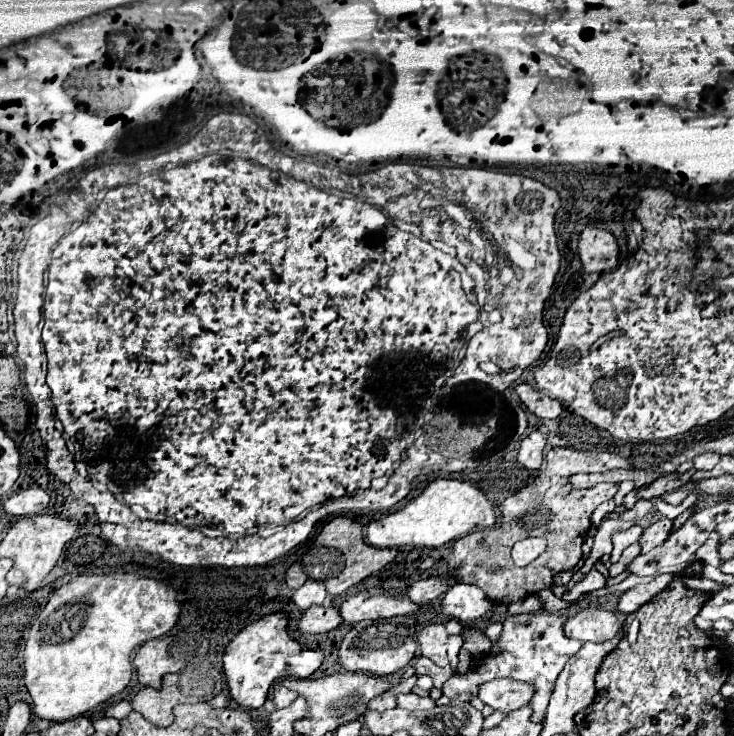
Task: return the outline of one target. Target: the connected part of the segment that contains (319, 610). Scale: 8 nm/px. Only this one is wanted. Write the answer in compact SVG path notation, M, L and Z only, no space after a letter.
M311 606L309 610L305 610L301 614L297 630L301 634L323 634L323 632L337 628L339 624L341 624L341 616L339 616L337 608L333 608L333 606L329 606L329 608Z

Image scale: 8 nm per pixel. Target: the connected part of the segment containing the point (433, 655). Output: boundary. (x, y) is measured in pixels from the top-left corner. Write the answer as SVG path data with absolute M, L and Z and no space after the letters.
M443 624L423 626L417 640L419 640L423 656L433 660L437 666L449 664L449 660L447 660L447 630Z

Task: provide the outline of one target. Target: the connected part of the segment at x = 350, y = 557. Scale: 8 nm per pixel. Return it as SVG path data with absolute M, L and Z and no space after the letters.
M336 516L331 522L327 522L327 524L323 526L321 534L315 538L315 544L317 544L317 546L335 548L335 550L339 550L339 552L345 556L343 570L341 570L335 578L325 578L325 588L327 588L329 594L343 594L343 592L349 590L351 586L359 584L363 578L379 572L385 564L389 564L389 562L397 556L397 550L387 550L387 548L383 550L383 548L375 548L375 546L365 544L361 526L345 516Z

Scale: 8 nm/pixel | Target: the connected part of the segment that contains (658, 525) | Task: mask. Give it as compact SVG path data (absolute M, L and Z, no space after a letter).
M661 520L661 522L655 522L651 526L647 526L639 538L639 546L641 546L641 552L649 552L653 546L659 546L671 532L671 526L673 522L671 520Z

